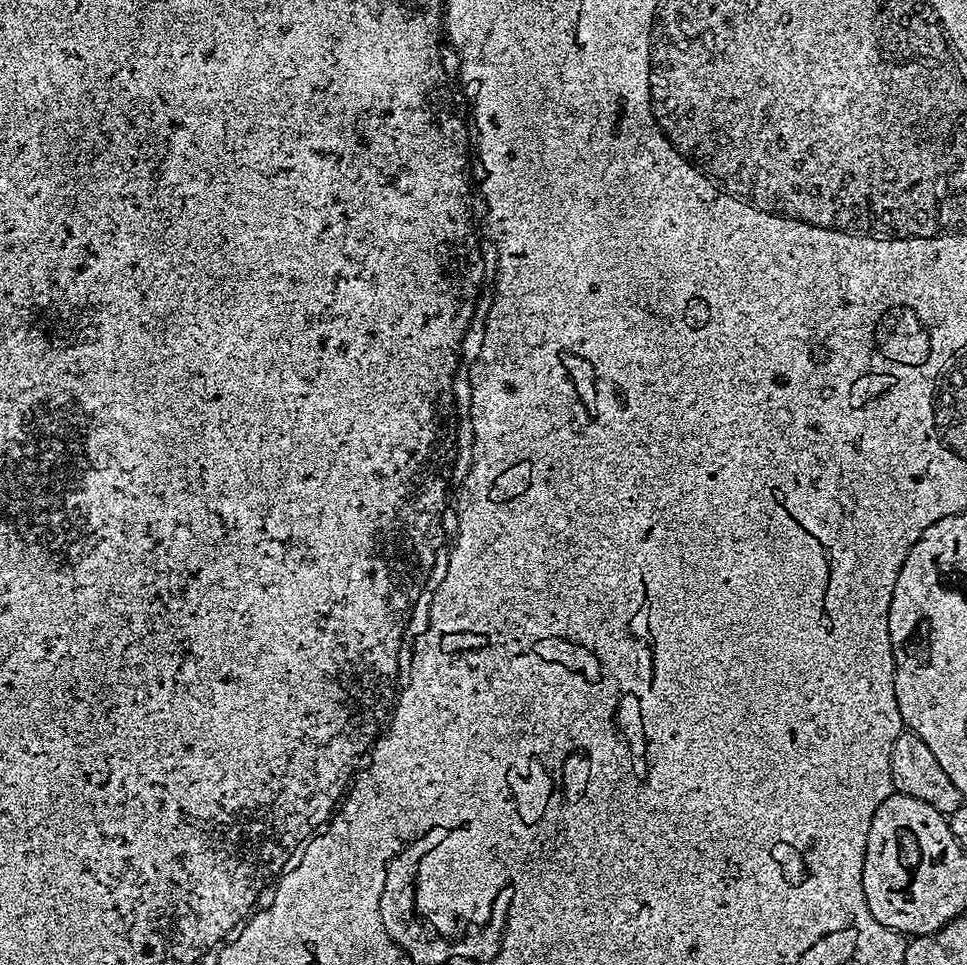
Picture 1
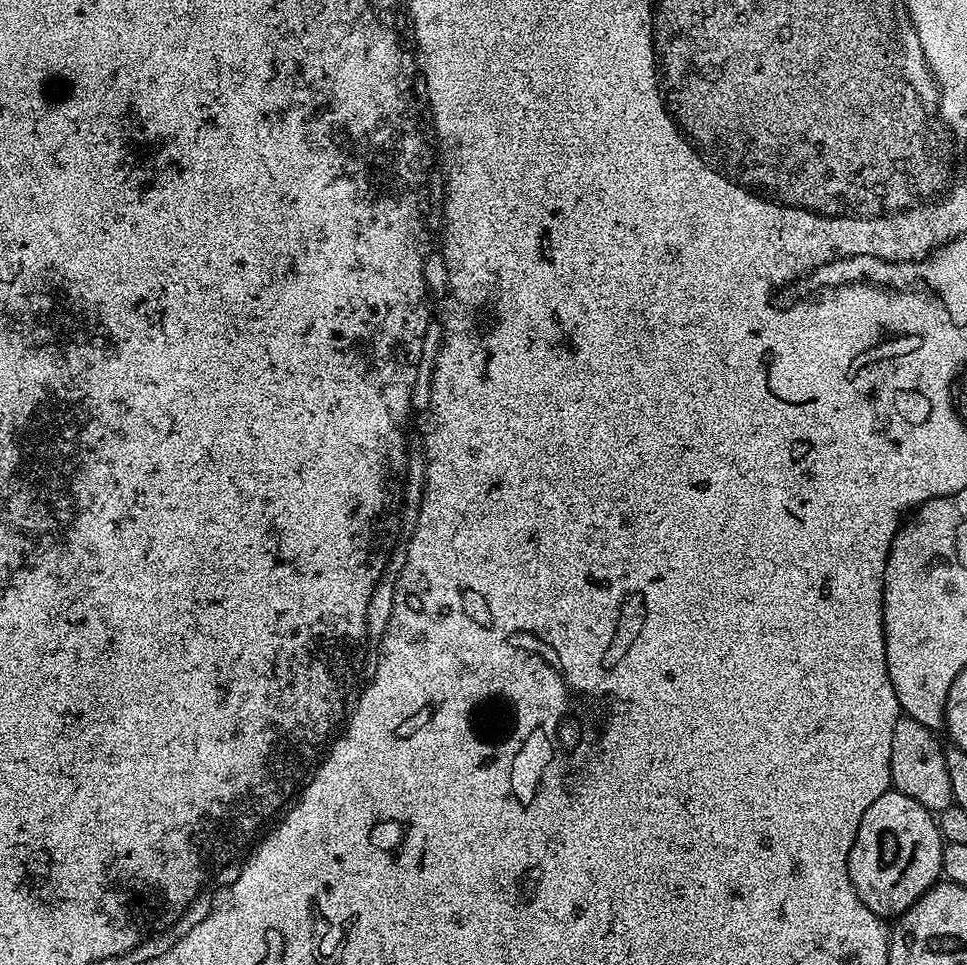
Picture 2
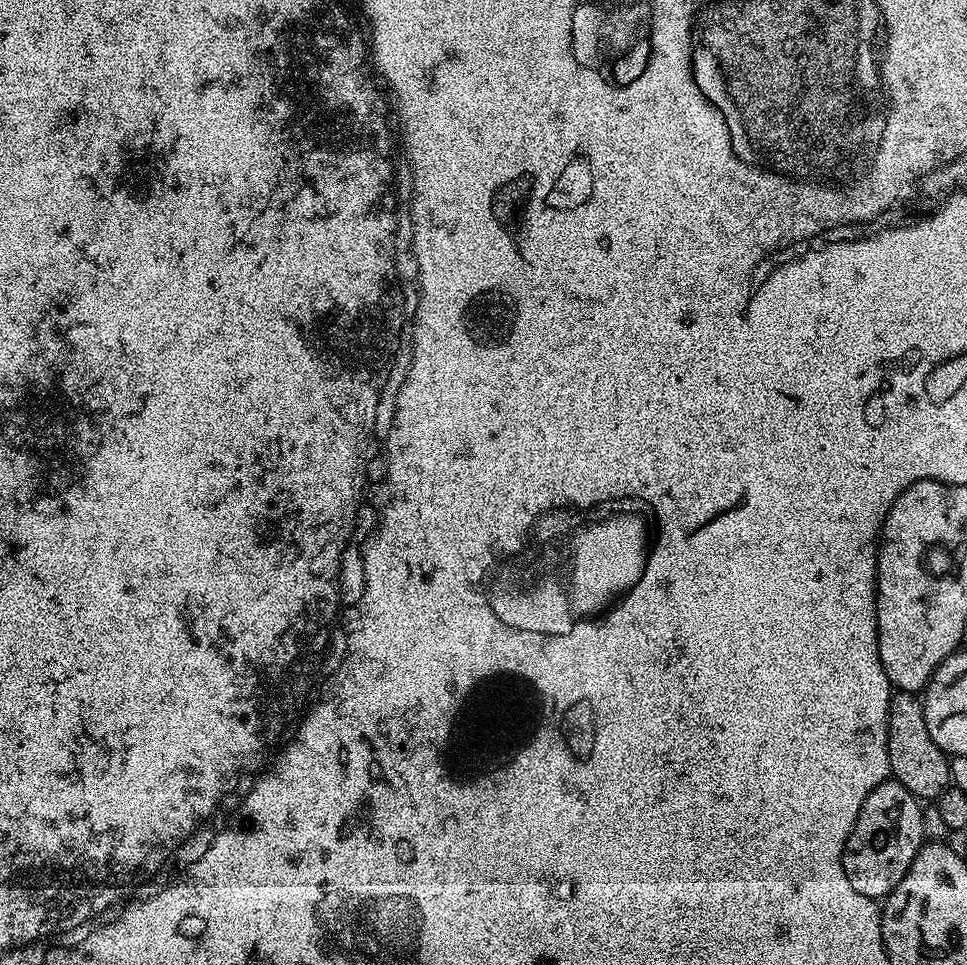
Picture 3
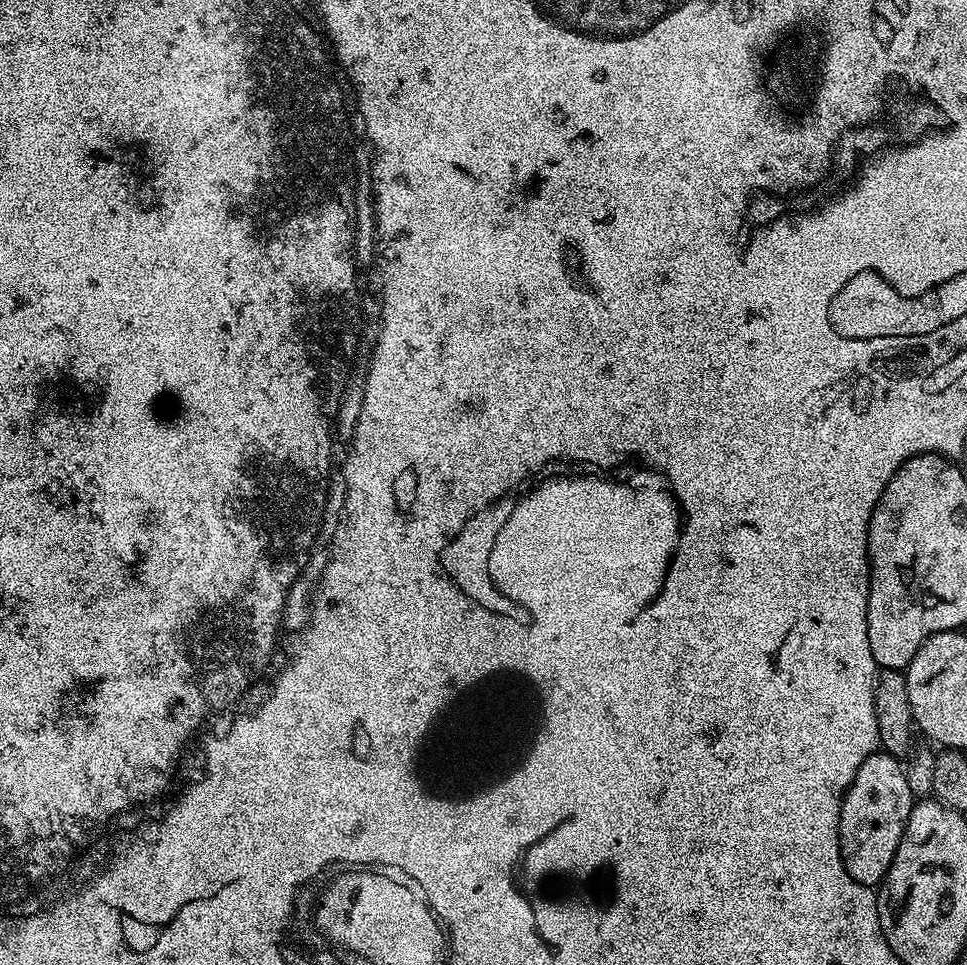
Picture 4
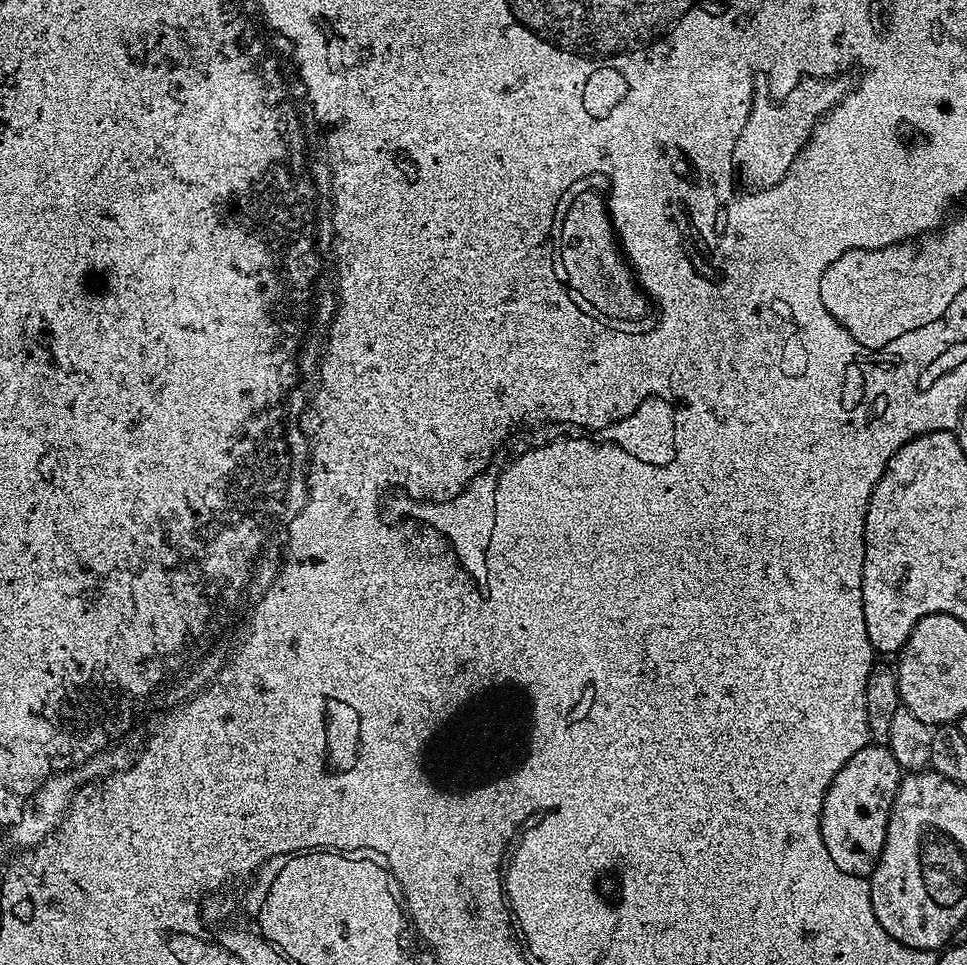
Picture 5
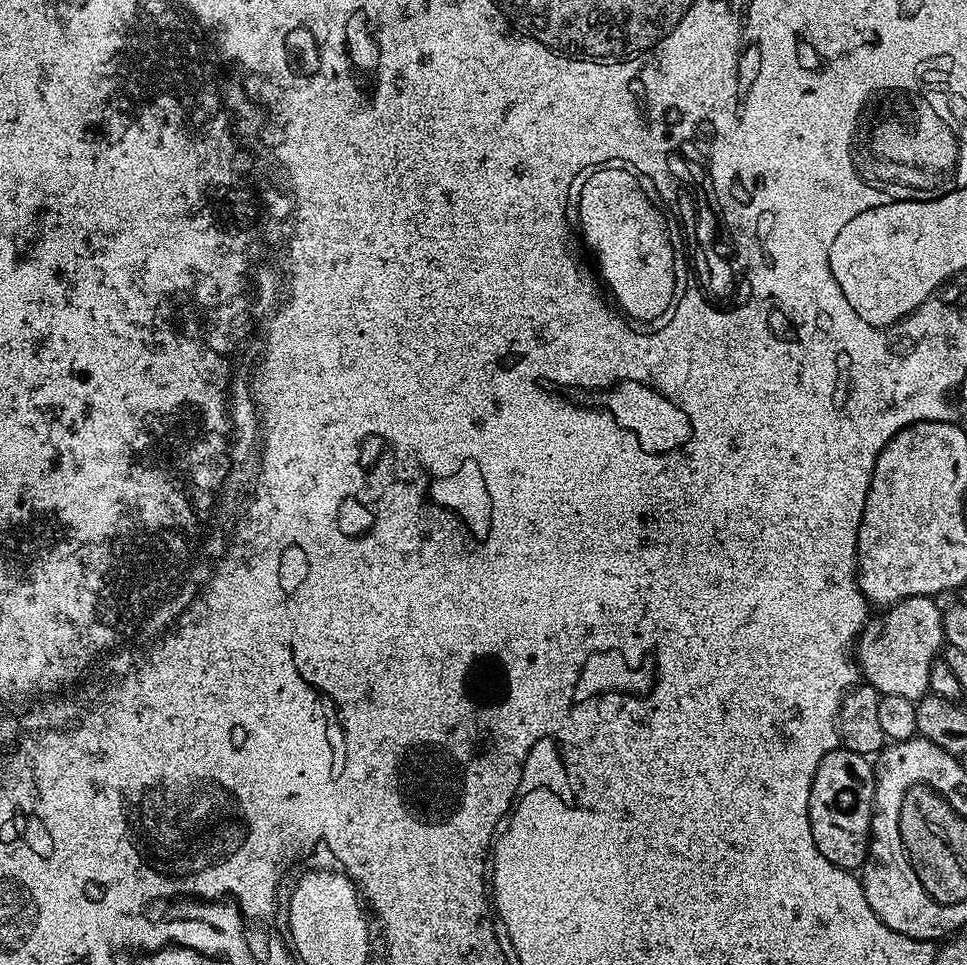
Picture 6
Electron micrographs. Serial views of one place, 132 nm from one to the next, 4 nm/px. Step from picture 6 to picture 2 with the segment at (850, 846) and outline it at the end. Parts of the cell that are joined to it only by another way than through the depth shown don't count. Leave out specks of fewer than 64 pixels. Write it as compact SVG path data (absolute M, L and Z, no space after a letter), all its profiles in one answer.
M895 790L884 792L862 814L856 841L848 855L850 882L858 898L875 916L901 916L941 879L945 843L933 813L918 806L914 798L906 798L906 794Z

